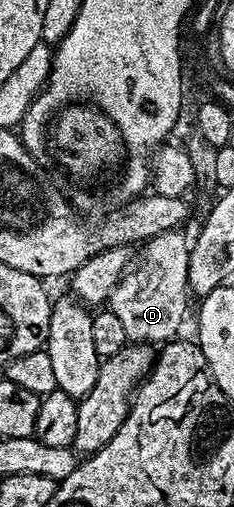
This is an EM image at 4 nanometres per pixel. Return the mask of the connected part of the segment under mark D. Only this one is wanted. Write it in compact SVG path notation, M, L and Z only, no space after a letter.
M179 230L168 231L144 243L139 264L123 274L112 290L108 309L120 319L130 343L163 344L172 341L185 320L191 246L181 233Z

